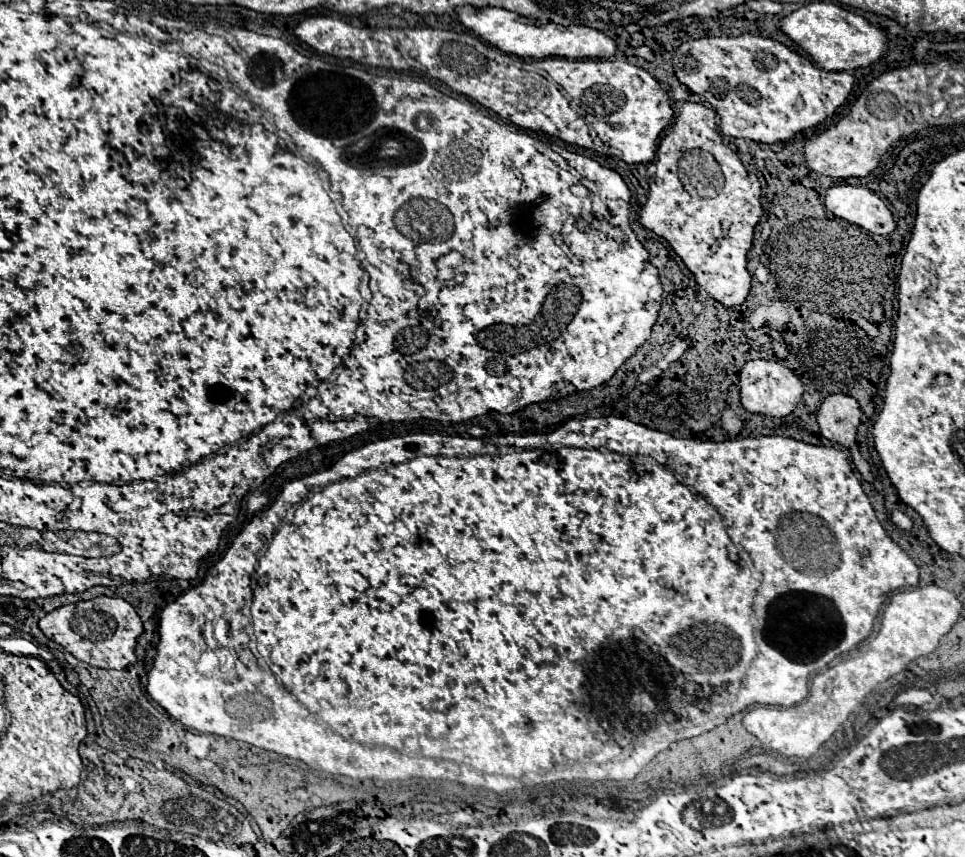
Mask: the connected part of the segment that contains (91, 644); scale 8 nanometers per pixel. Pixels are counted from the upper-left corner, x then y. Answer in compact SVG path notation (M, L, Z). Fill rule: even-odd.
M97 596L89 602L75 602L61 606L39 620L41 632L53 642L61 644L75 658L87 662L95 668L127 668L137 662L135 646L137 638L145 632L143 622L135 608L123 598Z

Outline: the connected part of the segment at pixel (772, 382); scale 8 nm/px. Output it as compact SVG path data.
M749 360L743 366L739 378L741 378L741 404L745 410L755 414L785 418L797 408L803 396L803 384L799 376L787 366L773 360Z

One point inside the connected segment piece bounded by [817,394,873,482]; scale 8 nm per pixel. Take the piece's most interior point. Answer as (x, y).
(839, 416)

